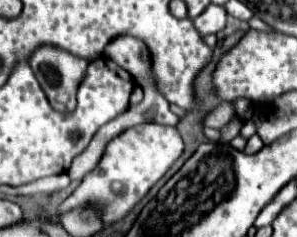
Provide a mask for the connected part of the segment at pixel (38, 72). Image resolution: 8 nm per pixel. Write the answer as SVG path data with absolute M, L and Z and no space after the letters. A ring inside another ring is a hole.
M39 45L29 57L29 65L51 107L61 113L71 113L75 109L75 93L85 75L87 61L57 49L55 45Z

